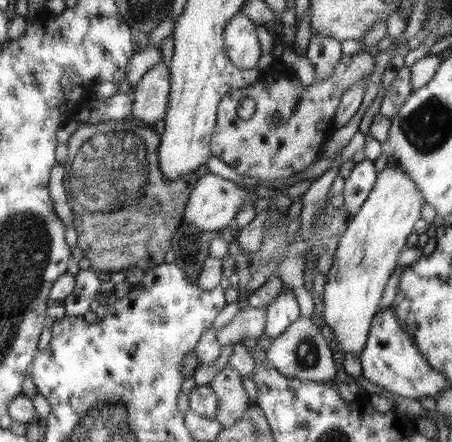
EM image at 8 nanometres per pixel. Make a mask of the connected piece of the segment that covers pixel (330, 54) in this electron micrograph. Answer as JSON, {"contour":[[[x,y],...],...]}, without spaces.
{"contour":[[[313,34],[306,50],[306,56],[315,68],[315,81],[325,80],[327,76],[331,76],[343,55],[341,42],[336,38]]]}

